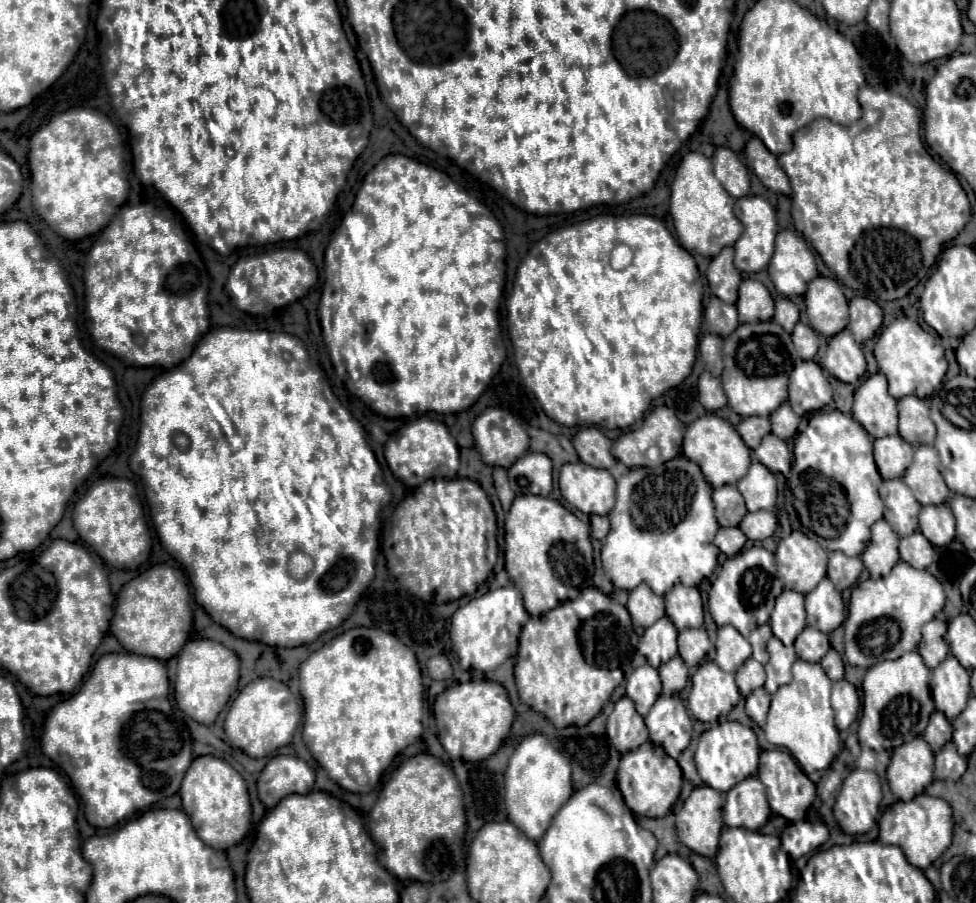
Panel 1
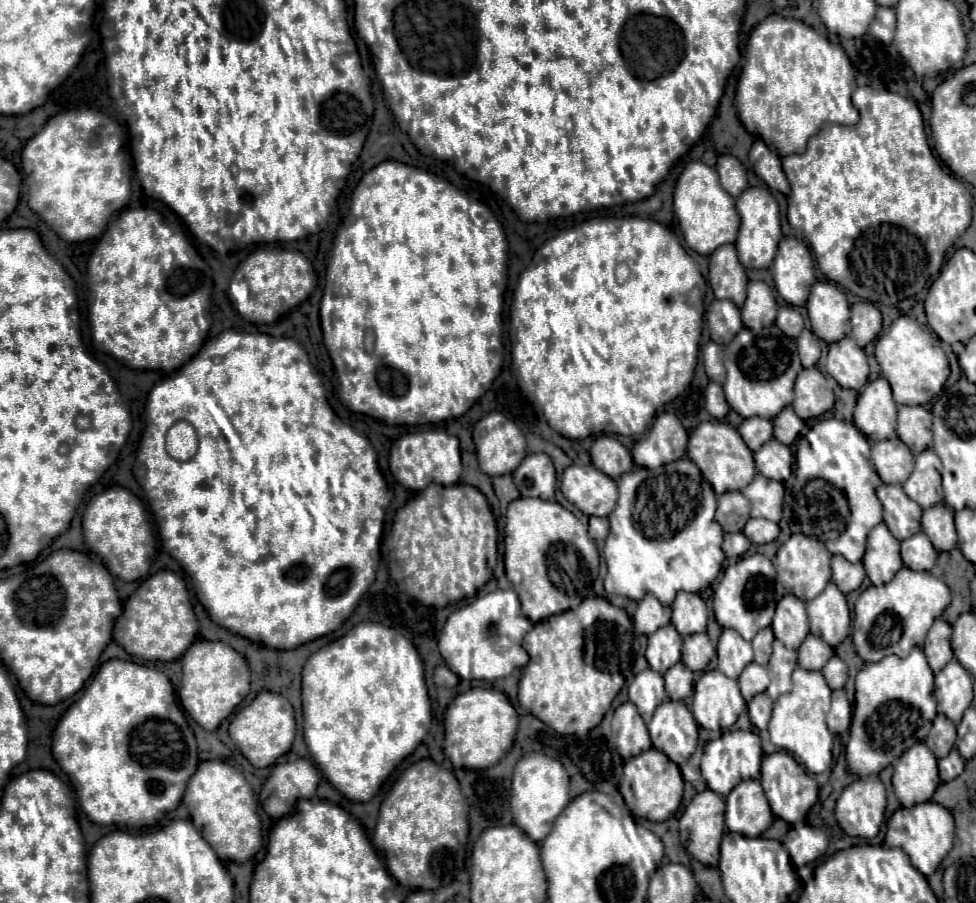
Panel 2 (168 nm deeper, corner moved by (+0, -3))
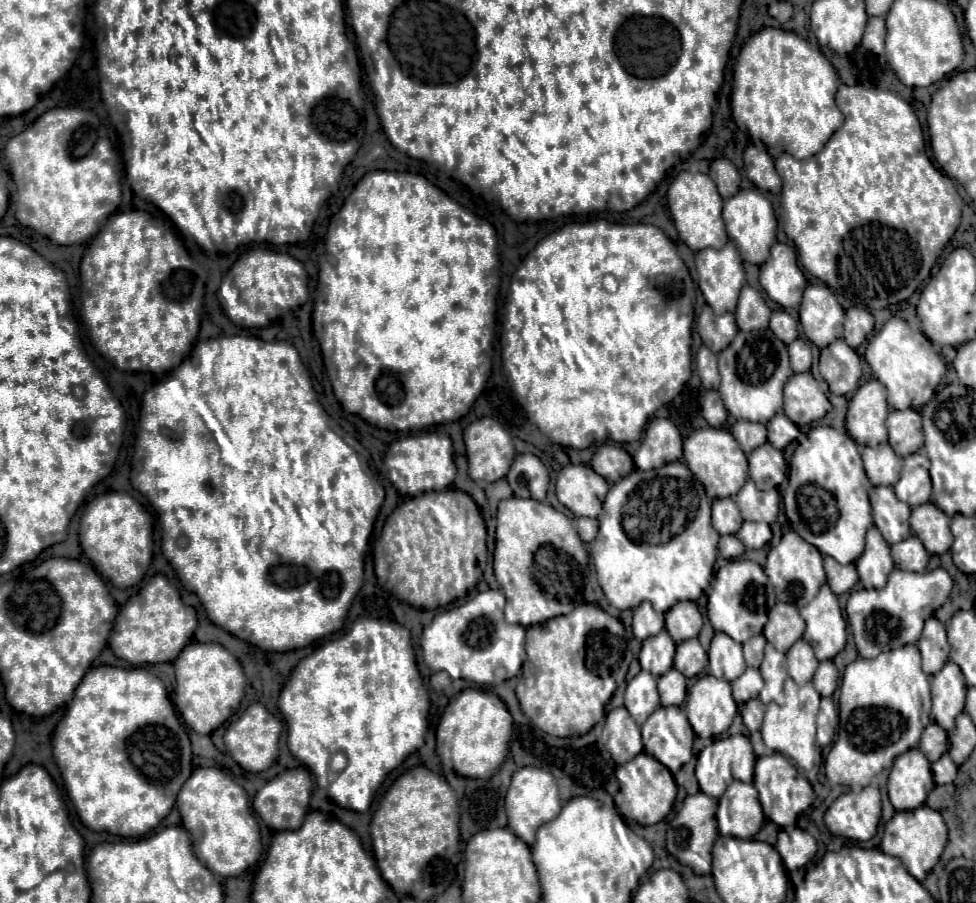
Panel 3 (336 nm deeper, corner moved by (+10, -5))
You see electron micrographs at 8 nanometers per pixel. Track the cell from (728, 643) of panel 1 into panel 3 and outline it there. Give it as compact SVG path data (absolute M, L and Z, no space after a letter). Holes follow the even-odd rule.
M716 634L712 638L708 656L710 656L710 674L716 678L724 678L732 682L746 670L742 644L734 642L726 634Z

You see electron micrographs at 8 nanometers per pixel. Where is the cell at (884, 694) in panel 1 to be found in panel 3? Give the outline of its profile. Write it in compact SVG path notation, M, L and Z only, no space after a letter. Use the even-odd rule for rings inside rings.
M908 644L898 650L884 652L872 660L856 658L846 666L840 688L840 730L838 740L826 756L826 776L832 782L848 786L850 790L862 790L872 782L876 774L890 768L894 758L902 752L916 748L924 726L930 722L930 680L920 668L920 652Z

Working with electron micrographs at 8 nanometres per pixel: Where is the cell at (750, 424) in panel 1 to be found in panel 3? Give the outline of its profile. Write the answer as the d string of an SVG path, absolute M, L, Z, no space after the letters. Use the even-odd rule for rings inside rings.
M740 420L732 426L730 430L734 434L734 438L738 440L740 448L750 454L756 446L762 446L766 442L766 426L758 424L758 422L748 422L748 420Z

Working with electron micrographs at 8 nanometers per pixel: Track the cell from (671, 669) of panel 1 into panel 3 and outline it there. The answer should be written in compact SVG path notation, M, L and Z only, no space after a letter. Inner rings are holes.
M672 668L658 678L658 692L662 706L680 706L686 698L686 678Z

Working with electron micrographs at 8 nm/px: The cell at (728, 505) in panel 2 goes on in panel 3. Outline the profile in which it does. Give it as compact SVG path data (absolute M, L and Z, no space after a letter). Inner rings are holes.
M718 498L712 502L712 526L718 534L736 534L742 522L742 514L732 498Z

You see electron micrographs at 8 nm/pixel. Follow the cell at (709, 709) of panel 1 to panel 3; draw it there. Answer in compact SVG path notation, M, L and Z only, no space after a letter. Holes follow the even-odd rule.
M710 674L696 680L692 686L692 698L688 692L686 716L696 736L710 738L726 732L736 716L736 702L732 698L730 684Z

